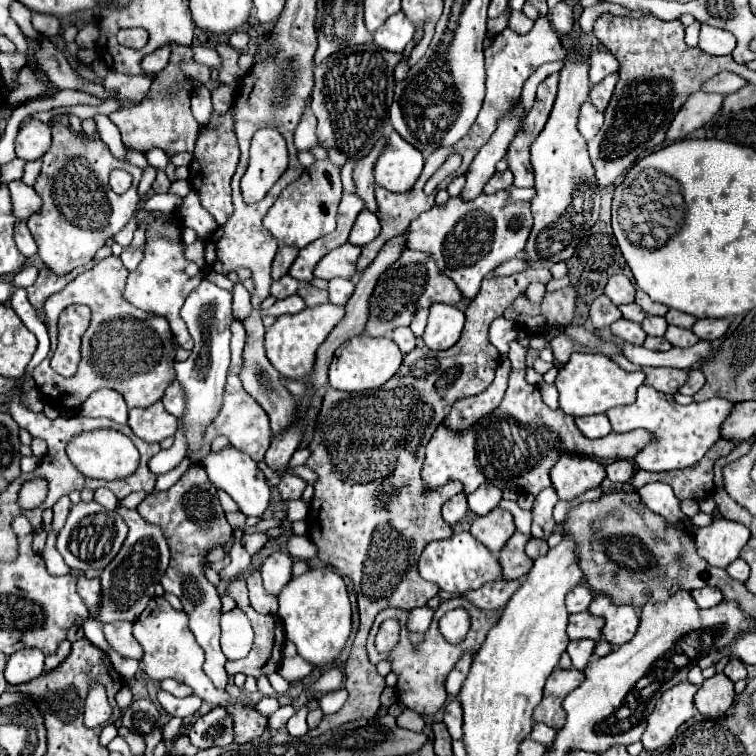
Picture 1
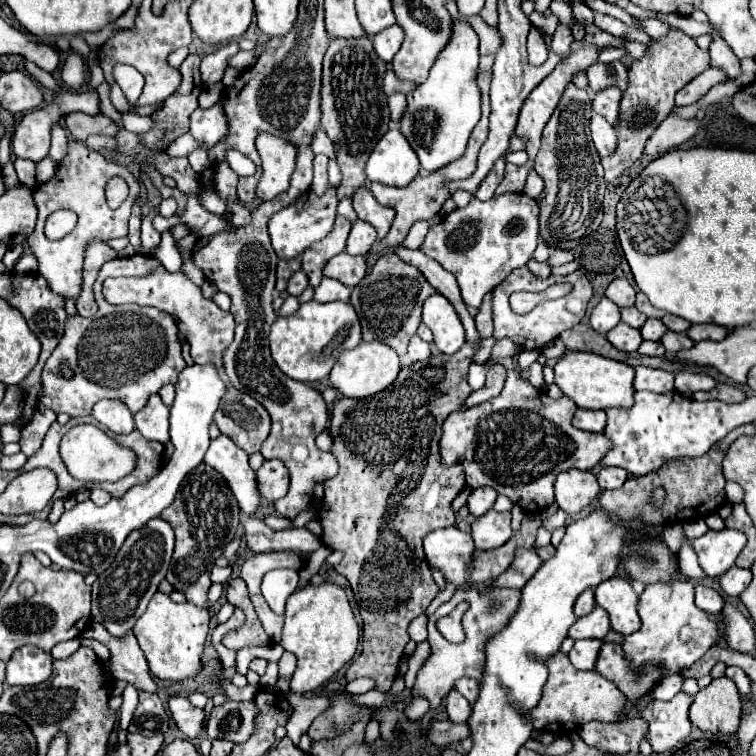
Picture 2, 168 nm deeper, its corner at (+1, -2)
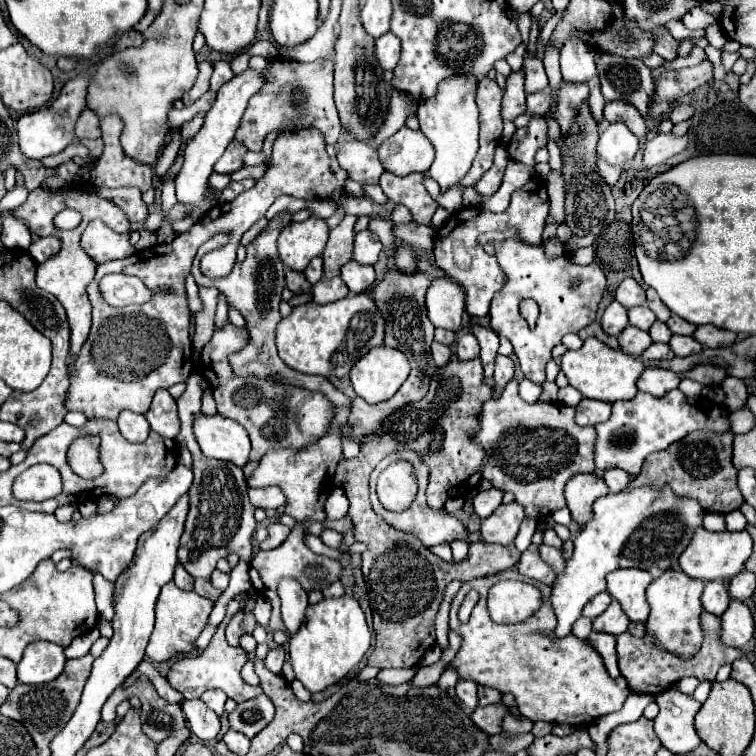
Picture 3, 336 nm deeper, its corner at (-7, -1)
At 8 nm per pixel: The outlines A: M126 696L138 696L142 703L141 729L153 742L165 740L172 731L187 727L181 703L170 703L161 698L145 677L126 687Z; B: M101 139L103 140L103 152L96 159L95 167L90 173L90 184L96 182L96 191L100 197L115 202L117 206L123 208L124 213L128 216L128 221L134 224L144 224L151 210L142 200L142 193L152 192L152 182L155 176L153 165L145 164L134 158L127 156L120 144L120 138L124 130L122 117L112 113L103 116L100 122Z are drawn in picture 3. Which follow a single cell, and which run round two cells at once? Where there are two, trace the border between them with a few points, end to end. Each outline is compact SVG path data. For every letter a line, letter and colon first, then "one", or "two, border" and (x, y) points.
A: one
B: two, border (96, 187), (134, 186), (142, 192)

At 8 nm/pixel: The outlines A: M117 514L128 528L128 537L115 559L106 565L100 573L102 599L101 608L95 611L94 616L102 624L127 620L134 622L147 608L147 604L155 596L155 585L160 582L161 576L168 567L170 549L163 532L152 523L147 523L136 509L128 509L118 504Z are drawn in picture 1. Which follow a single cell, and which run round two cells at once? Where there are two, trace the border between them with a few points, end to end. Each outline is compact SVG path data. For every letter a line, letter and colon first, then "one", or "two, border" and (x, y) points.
A: one

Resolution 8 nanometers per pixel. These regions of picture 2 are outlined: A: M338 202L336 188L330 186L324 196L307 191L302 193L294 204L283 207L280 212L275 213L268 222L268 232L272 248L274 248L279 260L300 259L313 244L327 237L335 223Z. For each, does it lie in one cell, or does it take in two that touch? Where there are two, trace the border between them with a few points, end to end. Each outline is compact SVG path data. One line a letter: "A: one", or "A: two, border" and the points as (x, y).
A: one

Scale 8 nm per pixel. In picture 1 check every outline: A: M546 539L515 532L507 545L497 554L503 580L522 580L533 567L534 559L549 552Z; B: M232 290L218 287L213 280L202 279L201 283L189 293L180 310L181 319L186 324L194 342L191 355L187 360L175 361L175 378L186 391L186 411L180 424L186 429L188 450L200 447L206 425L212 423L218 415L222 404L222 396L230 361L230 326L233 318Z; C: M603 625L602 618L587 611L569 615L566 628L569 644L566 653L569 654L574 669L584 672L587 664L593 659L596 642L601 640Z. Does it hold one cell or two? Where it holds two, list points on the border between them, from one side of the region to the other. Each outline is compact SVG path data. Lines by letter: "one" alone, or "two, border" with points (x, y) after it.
A: two, border (531, 537), (525, 543), (524, 552), (533, 560)
B: one
C: two, border (569, 640), (588, 638), (596, 641)

